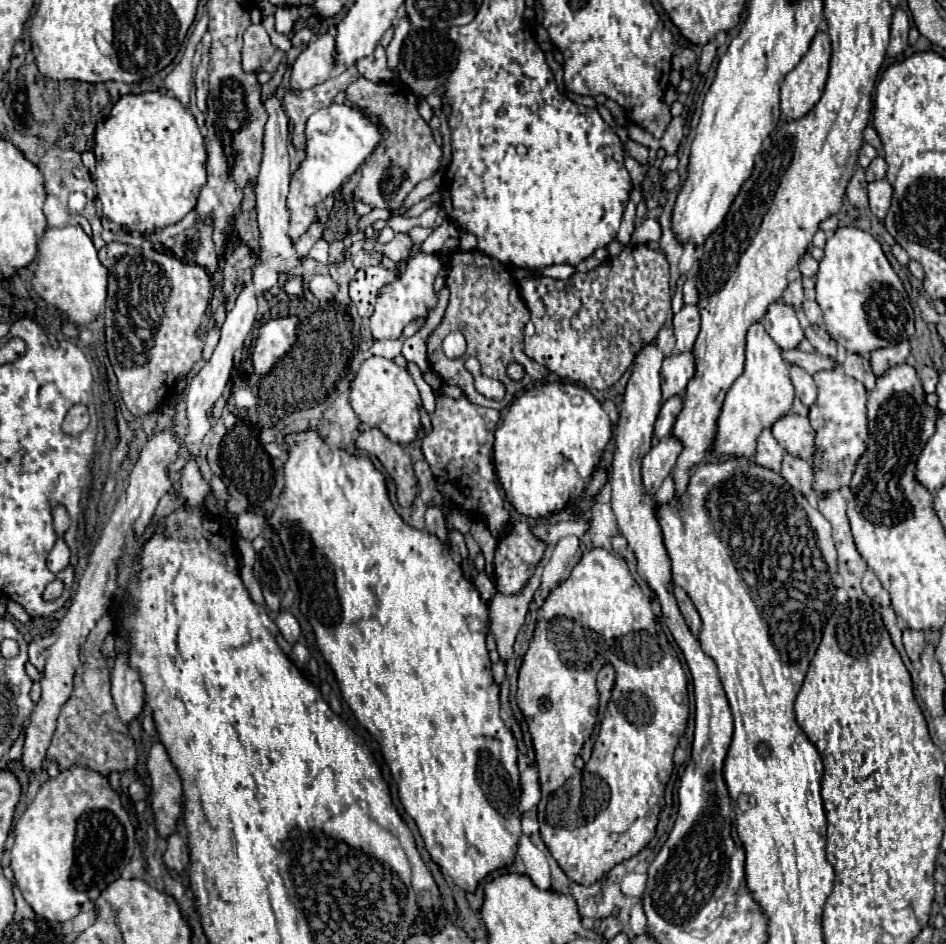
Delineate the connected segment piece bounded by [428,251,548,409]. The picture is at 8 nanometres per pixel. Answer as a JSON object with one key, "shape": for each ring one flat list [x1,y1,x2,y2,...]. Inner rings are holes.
{"shape":[[456,251,454,255,446,257,446,261,450,265,448,277,446,277,446,287,450,289,450,303,448,303,442,323,434,329,434,333,428,339,428,363,430,363,432,371,442,377,444,383,458,385,472,403,482,405,482,407,492,407,492,409,504,409,512,403,512,399,516,397,518,391,524,391,530,383,544,379,548,375,546,367,534,363,524,353,522,339,524,339,524,325,530,319,530,311,520,297,514,275,508,271,506,265,498,263,496,259,490,259,482,251,468,251,468,253],[457,330,466,335,468,351,458,359,448,359,443,353,442,342,449,332],[468,357,476,357,480,361,482,375,502,381,508,389,508,397,504,397,502,401,492,401,492,399,486,399,484,395,480,395,474,389,472,375,464,367],[510,363,520,363,524,367,522,381,512,381,506,375,506,367]]}

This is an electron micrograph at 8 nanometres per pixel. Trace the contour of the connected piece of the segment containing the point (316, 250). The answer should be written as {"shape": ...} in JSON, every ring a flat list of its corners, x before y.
{"shape":[[323,238,319,239,309,252,309,258,320,261,324,264,330,264,328,261,328,255,322,254,322,247,329,247,329,243]]}

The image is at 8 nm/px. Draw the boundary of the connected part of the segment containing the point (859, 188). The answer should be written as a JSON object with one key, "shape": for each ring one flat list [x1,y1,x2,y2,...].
{"shape":[[858,167,848,183,848,189,846,189,846,197,848,201,858,207,858,209,864,209,868,207,868,193,866,193,866,179,864,179,864,169]]}

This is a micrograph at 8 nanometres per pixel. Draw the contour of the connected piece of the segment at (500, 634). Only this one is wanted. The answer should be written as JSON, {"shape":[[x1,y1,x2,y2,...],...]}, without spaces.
{"shape":[[548,545,534,575,526,581,524,589,516,595,504,595,504,593,496,593,496,597,490,601,490,627,492,627,492,635,496,639,498,645,498,653,502,659,508,659,512,655,512,645,514,639,520,631,520,627,524,625,526,613,528,613,528,605,532,601,534,591,540,585,540,575,542,575,542,567,548,563,548,559,552,557,554,547]]}

